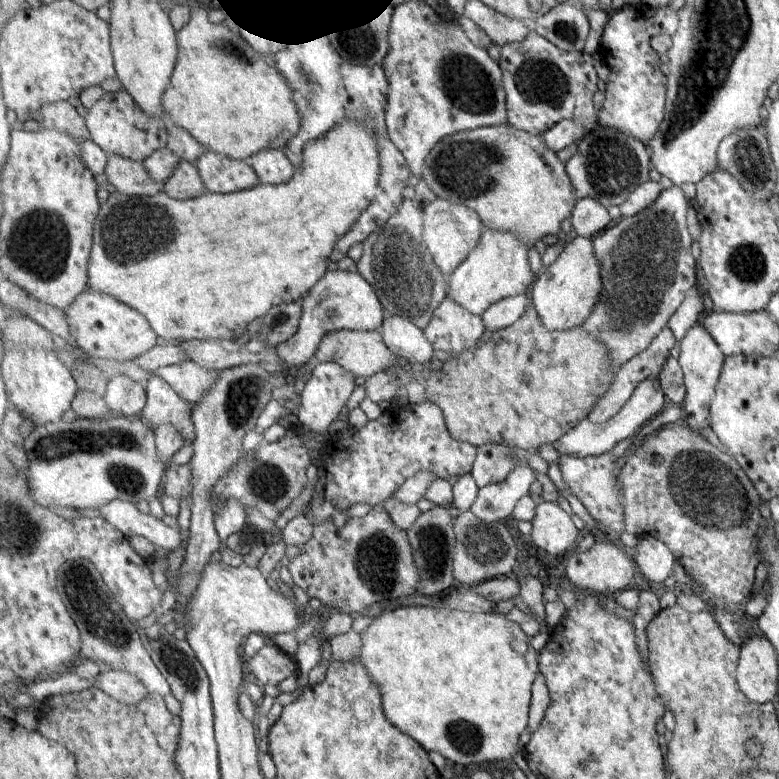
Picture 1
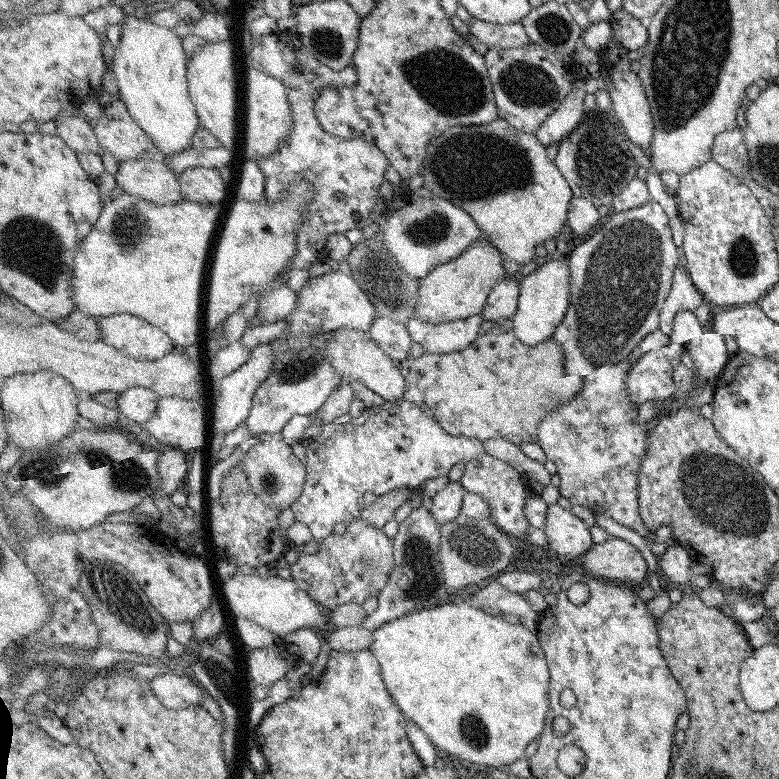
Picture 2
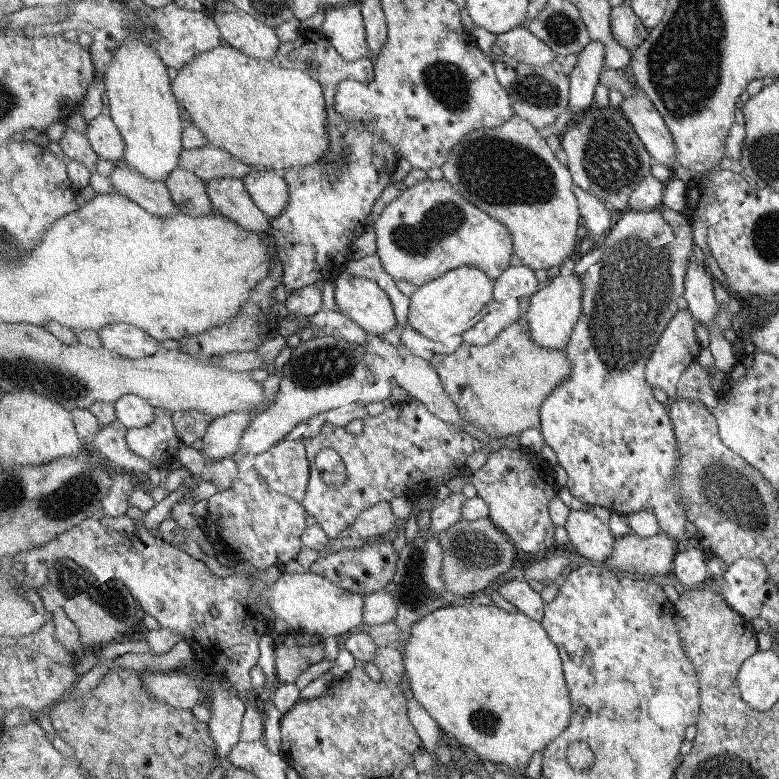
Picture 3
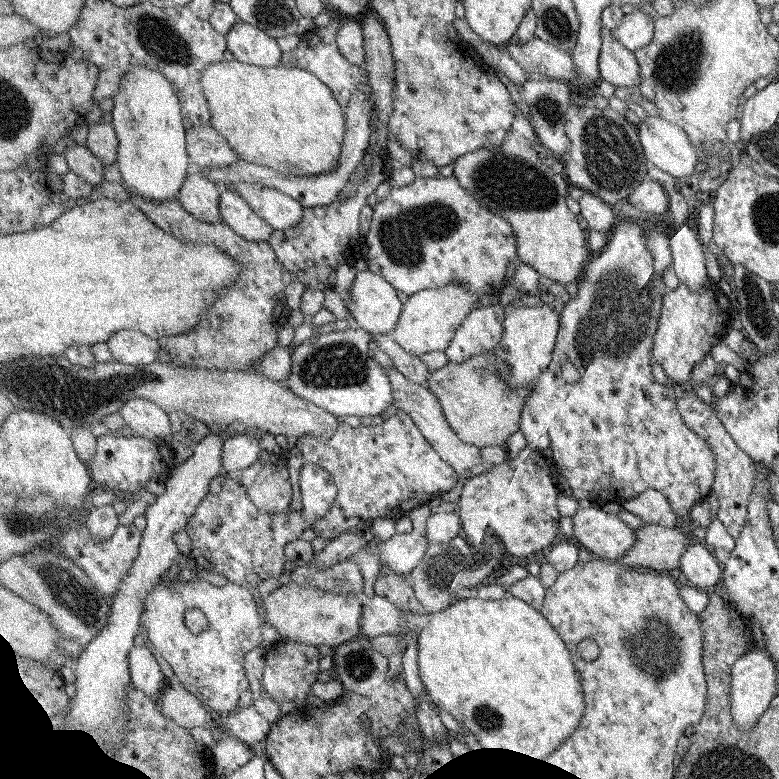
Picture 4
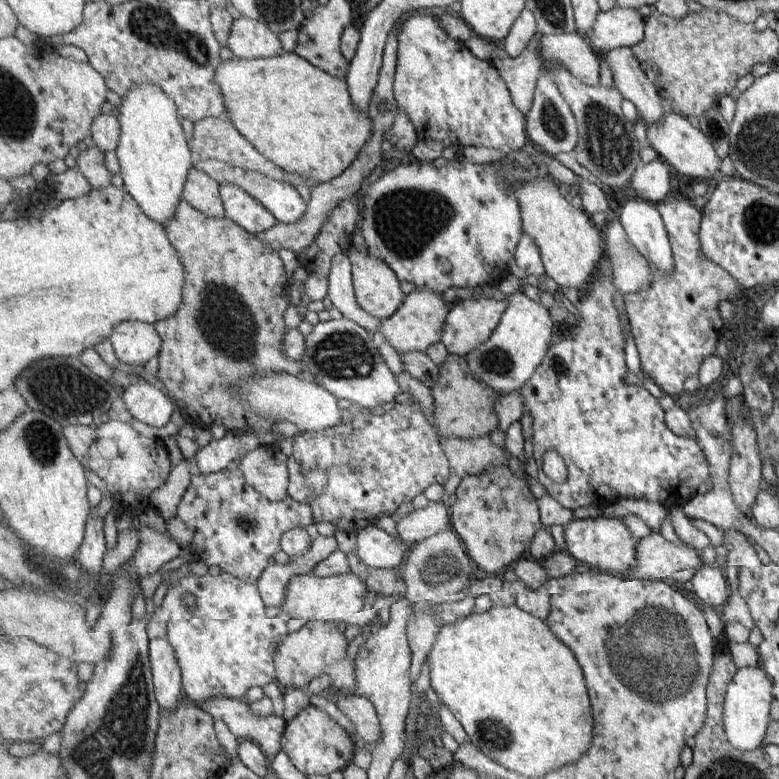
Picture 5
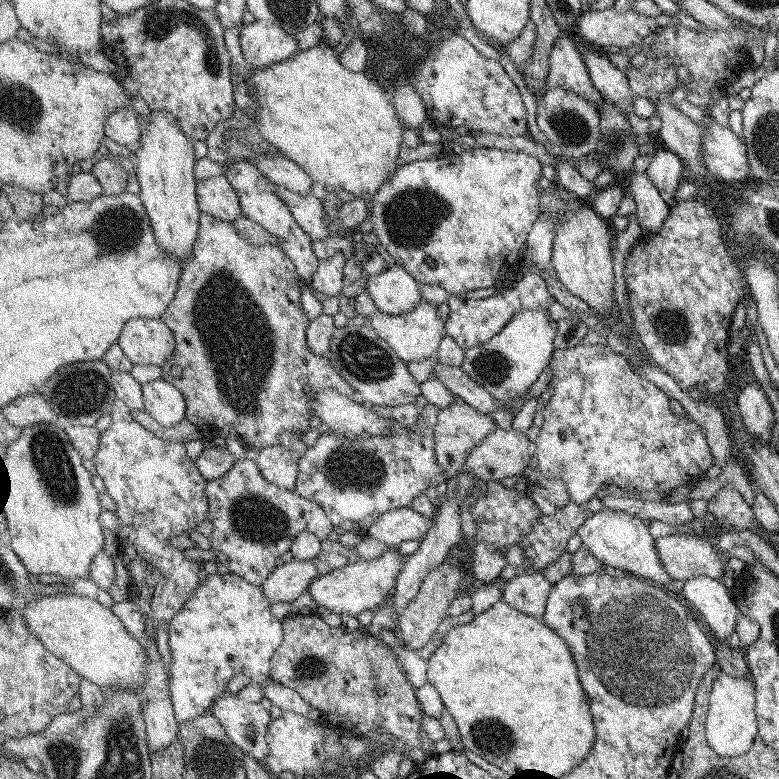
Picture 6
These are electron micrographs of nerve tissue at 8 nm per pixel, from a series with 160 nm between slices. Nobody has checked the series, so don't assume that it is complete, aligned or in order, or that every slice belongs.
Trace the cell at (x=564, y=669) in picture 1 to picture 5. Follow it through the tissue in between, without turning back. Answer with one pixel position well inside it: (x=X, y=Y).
(x=648, y=653)

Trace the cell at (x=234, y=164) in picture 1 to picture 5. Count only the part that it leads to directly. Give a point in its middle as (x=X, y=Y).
(x=241, y=208)

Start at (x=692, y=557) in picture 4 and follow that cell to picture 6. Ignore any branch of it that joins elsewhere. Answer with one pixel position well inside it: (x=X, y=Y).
(x=710, y=596)

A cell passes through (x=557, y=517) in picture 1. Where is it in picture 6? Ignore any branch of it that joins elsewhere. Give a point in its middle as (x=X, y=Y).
(x=620, y=539)

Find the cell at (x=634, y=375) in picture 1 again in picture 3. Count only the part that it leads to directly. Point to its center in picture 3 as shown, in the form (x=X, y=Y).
(x=678, y=349)

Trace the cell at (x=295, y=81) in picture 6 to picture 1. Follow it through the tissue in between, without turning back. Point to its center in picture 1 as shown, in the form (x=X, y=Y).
(x=223, y=91)

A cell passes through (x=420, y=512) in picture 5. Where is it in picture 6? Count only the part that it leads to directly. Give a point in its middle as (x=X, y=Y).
(x=401, y=525)

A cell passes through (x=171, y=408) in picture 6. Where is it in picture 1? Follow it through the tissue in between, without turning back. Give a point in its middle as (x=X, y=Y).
(x=126, y=398)

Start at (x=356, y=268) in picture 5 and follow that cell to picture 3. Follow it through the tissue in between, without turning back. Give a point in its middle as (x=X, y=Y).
(x=360, y=299)

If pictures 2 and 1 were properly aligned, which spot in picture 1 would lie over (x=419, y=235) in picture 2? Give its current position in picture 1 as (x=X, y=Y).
(x=436, y=233)

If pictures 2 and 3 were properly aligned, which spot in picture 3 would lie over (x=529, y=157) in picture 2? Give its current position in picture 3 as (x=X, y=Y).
(x=537, y=159)

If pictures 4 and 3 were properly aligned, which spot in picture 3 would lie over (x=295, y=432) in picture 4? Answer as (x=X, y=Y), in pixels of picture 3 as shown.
(x=295, y=426)

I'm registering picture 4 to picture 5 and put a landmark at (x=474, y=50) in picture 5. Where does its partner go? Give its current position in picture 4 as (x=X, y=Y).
(x=476, y=59)

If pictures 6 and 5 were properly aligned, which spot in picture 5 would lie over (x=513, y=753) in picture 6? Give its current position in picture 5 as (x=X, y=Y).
(x=522, y=752)

